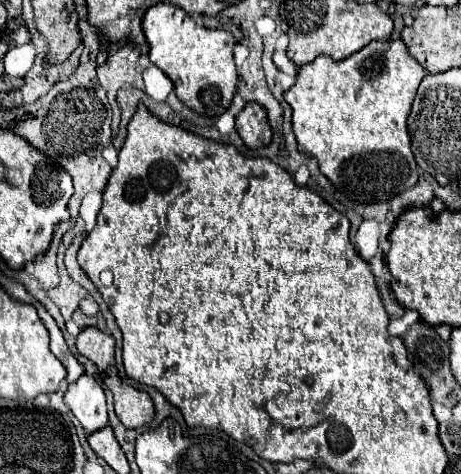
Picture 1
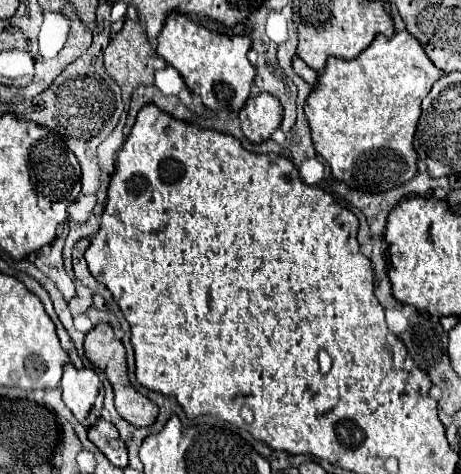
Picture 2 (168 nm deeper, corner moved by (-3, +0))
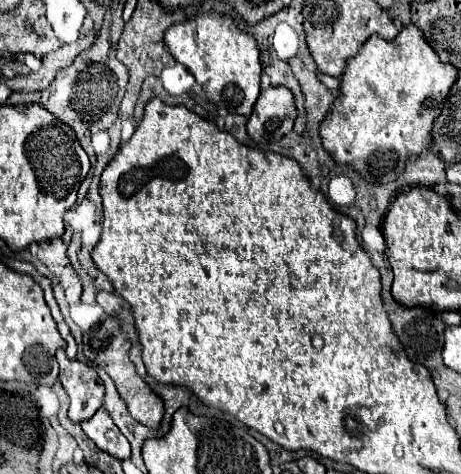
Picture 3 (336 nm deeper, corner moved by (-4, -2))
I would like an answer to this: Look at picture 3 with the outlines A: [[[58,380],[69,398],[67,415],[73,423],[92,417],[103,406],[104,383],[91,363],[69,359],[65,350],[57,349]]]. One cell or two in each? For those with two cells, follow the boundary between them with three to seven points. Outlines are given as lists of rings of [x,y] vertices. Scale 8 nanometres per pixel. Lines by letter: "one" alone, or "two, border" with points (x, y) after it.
A: one

